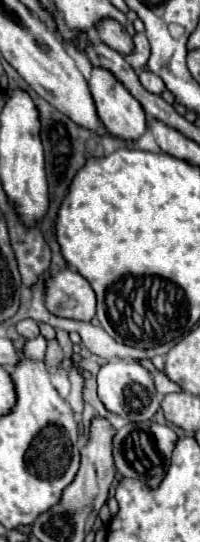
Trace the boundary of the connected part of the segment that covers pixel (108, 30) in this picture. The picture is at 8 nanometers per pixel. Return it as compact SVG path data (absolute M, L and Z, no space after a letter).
M104 20L100 26L98 26L98 36L104 44L108 44L112 50L120 52L122 56L128 56L132 54L134 50L134 42L132 38L128 36L128 32L124 30L122 24L114 22L114 20Z

